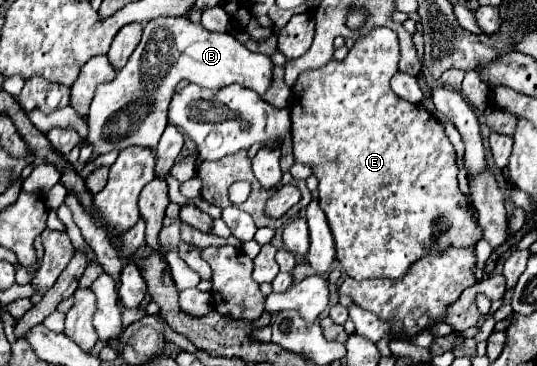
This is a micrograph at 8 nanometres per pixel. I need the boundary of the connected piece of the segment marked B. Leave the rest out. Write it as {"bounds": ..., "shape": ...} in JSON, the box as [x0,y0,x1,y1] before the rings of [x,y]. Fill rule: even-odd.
{"bounds":[85,16,275,154],"shape":[[[183,16],[155,18],[143,26],[139,46],[131,54],[129,62],[117,72],[115,80],[97,86],[87,114],[89,134],[85,142],[93,146],[95,154],[125,150],[133,144],[155,148],[167,126],[171,94],[181,80],[195,82],[205,88],[241,84],[257,94],[265,94],[273,82],[273,68],[275,64],[269,56],[247,50],[231,34],[209,32],[201,24],[193,24]]]}

